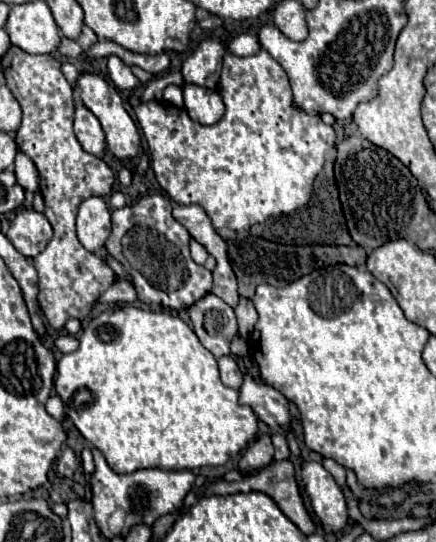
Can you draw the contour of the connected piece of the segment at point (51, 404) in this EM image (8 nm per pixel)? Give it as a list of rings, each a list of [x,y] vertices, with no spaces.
[[[55,394],[49,397],[45,404],[47,412],[51,414],[55,419],[63,422],[66,418],[65,406],[63,406],[63,401],[61,398]]]

